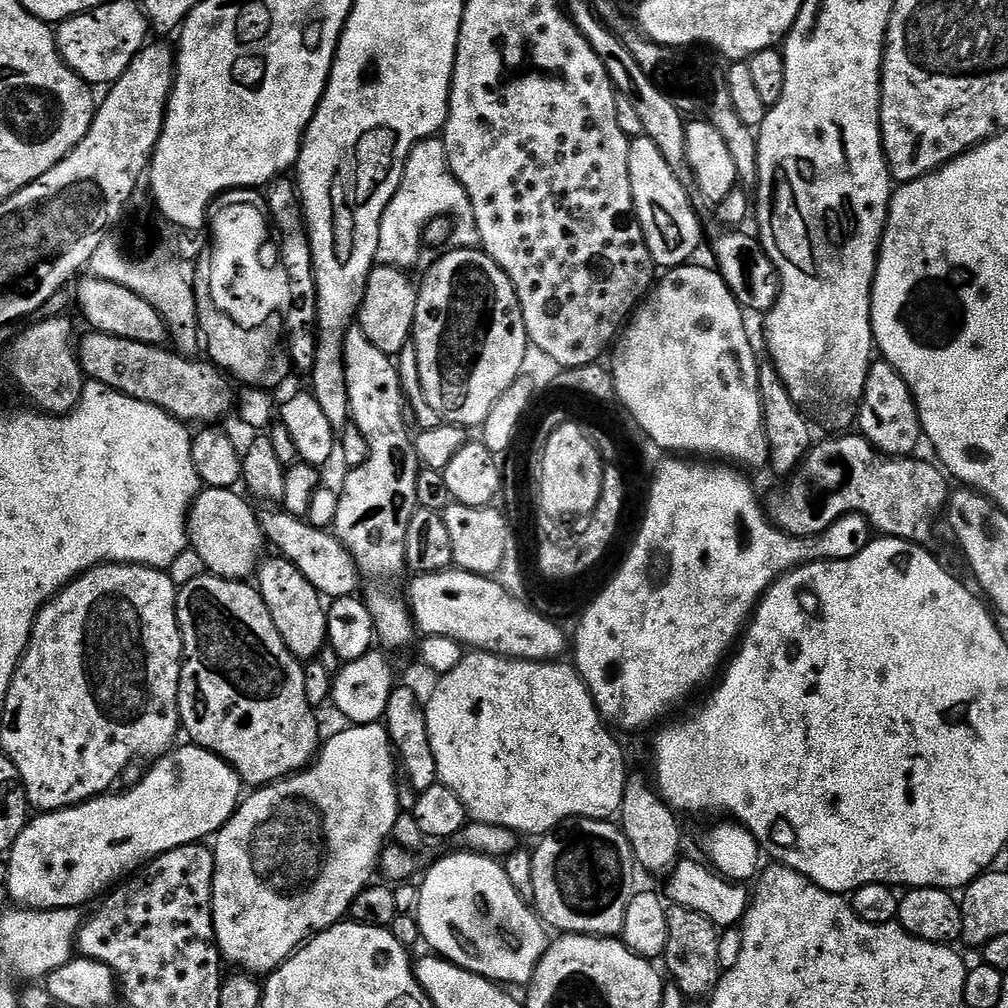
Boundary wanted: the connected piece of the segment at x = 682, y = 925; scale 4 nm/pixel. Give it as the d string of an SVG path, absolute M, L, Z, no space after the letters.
M668 908L668 937L666 938L666 950L662 957L662 964L668 967L671 983L682 990L685 998L692 996L711 997L716 988L716 983L722 975L720 968L720 936L716 925L702 914L694 910Z

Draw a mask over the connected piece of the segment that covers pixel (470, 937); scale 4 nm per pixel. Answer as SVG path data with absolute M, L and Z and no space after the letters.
M467 850L459 851L460 852L454 853L453 856L442 857L441 860L425 874L424 881L420 884L420 897L416 900L416 924L420 927L420 932L424 935L425 942L432 947L429 949L431 949L435 955L444 957L444 959L452 964L456 964L459 968L465 968L468 972L485 976L487 980L493 981L501 986L512 986L508 984L527 986L528 983L532 981L534 970L550 943L550 936L547 936L549 933L546 931L545 925L542 923L539 915L530 907L530 904L521 898L518 890L511 885L510 878L507 877L504 865L499 859L490 856L479 856L476 852L469 852Z

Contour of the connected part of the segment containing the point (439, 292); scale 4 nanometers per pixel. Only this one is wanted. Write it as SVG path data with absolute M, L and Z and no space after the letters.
M452 248L445 251L440 261L429 270L424 276L424 281L419 281L416 293L416 326L414 329L414 343L418 354L418 370L420 371L420 381L422 390L426 394L426 402L434 406L434 410L440 415L441 421L450 424L459 424L465 430L479 429L484 423L484 419L490 414L490 410L500 401L502 394L508 387L521 379L524 368L524 359L530 353L530 341L526 334L526 322L522 318L522 306L518 302L518 294L510 282L510 278L501 270L487 252L480 248Z

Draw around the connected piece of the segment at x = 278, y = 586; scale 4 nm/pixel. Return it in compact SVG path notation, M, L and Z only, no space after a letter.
M283 558L275 559L265 559L258 568L258 587L266 602L266 610L270 610L270 618L274 618L274 626L278 626L278 634L282 634L282 642L286 642L290 654L294 654L301 662L315 661L328 644L325 597L317 588L310 586L310 582L306 582L298 566Z

